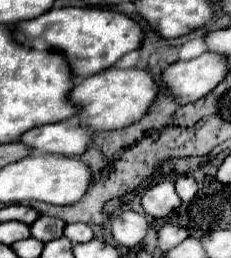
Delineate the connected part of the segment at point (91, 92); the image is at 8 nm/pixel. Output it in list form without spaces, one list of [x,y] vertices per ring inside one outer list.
[[[110,67],[92,77],[80,79],[70,93],[70,99],[82,105],[82,111],[78,115],[82,125],[88,125],[92,131],[122,129],[140,121],[144,115],[148,115],[156,97],[158,97],[158,83],[154,81],[154,75],[150,71],[118,69],[118,67]]]

